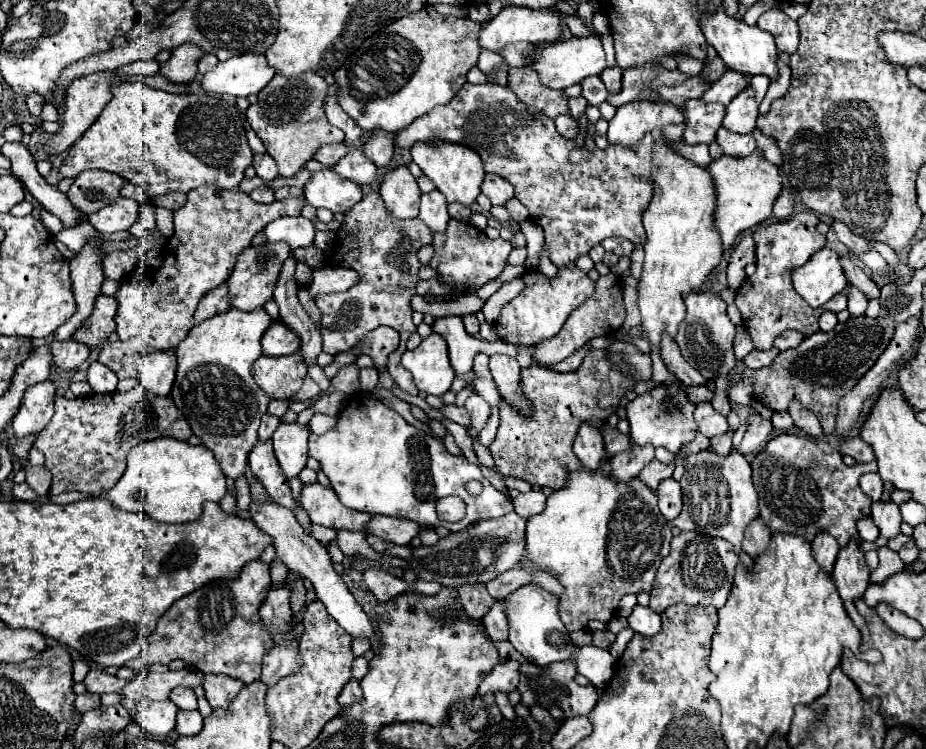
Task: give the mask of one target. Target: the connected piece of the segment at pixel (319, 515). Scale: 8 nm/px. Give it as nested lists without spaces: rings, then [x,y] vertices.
[[[320,483],[314,485],[304,485],[302,489],[302,507],[308,511],[312,523],[324,525],[336,531],[364,531],[366,525],[370,523],[372,515],[352,511],[344,507],[334,489],[322,487]]]

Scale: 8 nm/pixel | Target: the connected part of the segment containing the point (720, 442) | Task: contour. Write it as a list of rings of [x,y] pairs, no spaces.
[[[728,431],[728,433],[720,435],[720,437],[712,437],[710,439],[710,449],[720,457],[730,455],[730,451],[732,451],[732,431]]]

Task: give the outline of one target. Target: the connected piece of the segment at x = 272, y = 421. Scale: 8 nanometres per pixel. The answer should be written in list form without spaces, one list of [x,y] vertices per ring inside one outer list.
[[[264,413],[264,415],[262,415],[260,429],[258,429],[258,437],[260,437],[260,441],[270,439],[270,437],[272,437],[272,433],[276,431],[276,427],[278,427],[278,425],[280,425],[280,417],[270,415],[270,413]]]

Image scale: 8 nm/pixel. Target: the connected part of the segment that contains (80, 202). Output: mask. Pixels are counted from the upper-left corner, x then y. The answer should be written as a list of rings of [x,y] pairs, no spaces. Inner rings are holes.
[[[90,169],[80,173],[74,179],[68,191],[68,199],[78,211],[90,215],[100,211],[108,203],[116,201],[124,185],[126,185],[126,179],[120,175],[100,171],[100,169]]]

